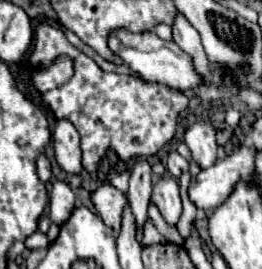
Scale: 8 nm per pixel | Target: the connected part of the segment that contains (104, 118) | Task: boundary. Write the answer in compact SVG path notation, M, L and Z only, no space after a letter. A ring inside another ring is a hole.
M37 26L35 30L35 46L31 54L31 64L43 68L43 52L67 54L75 62L73 78L57 90L43 94L43 104L51 108L57 118L67 118L75 124L81 134L81 152L83 152L83 168L93 172L101 156L113 148L121 160L129 160L133 156L151 156L157 154L175 134L177 114L187 106L187 96L179 90L171 90L165 84L149 84L133 76L107 74L95 62L91 62L81 50L77 50L63 32L55 32L49 26ZM85 140L109 140L109 142L85 142Z

